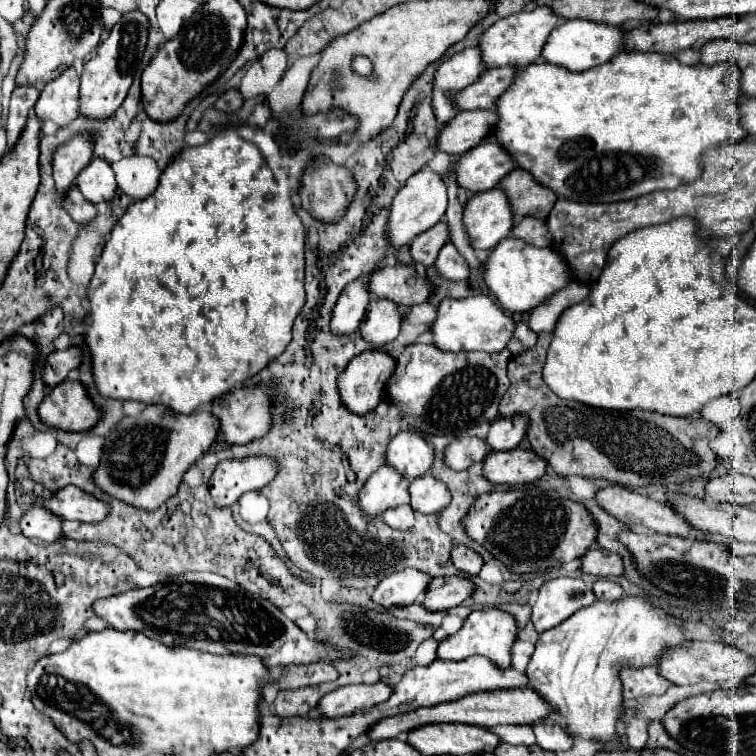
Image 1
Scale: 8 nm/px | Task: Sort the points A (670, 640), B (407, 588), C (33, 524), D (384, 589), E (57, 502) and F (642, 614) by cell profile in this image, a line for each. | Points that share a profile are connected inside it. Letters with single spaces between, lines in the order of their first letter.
A F
B D
C
E

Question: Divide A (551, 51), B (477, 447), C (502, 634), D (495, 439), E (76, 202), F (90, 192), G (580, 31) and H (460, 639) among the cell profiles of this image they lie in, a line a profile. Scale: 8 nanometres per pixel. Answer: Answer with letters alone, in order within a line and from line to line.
A G
B
C H
D
E
F

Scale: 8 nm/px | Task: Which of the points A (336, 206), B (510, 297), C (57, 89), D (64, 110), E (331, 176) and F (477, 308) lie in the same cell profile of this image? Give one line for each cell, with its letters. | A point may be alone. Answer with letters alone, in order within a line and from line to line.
A E
B
C D
F

